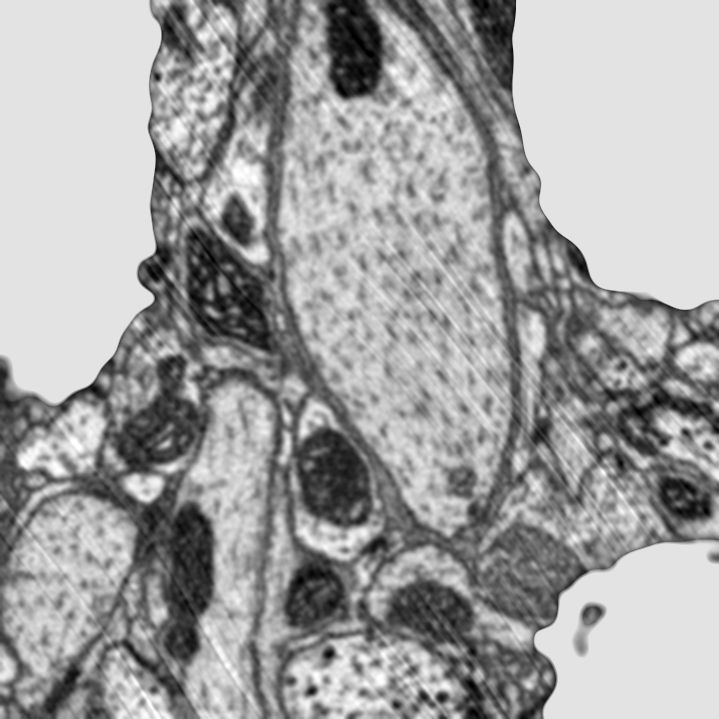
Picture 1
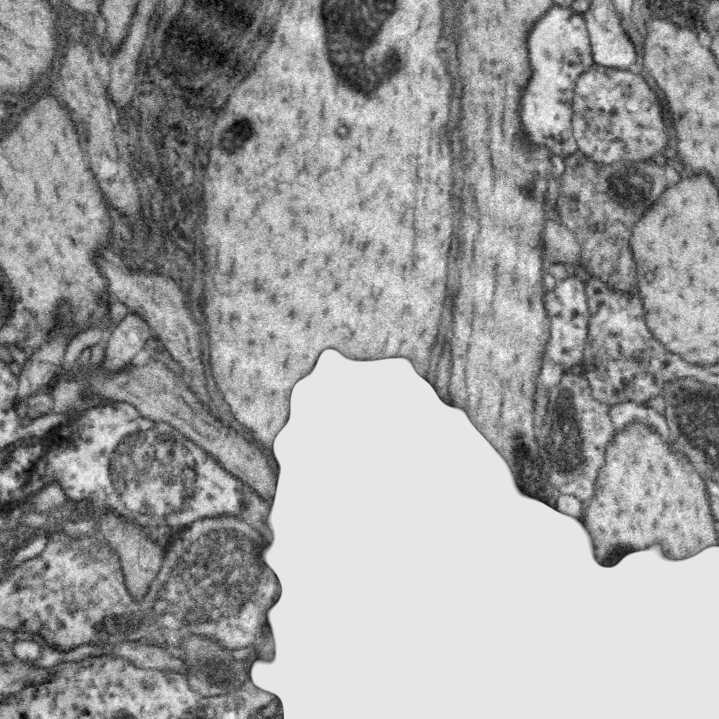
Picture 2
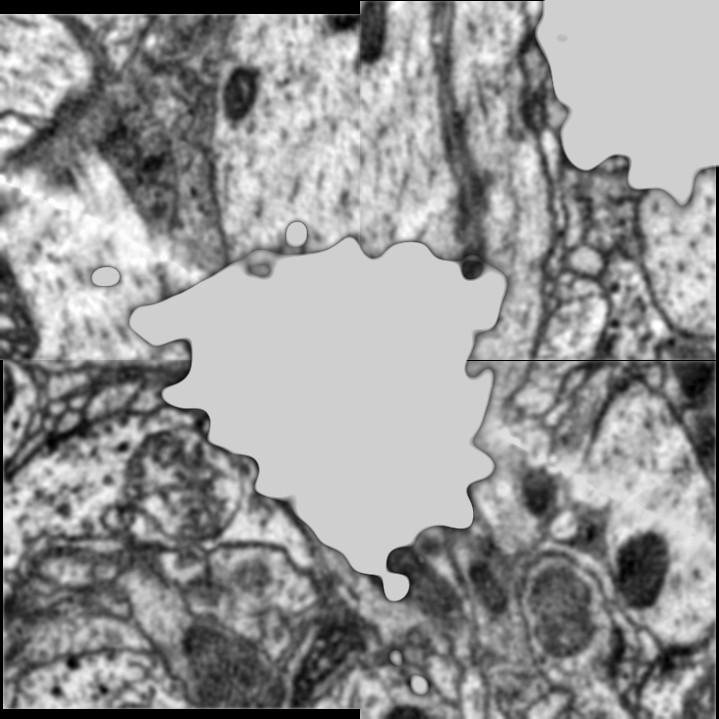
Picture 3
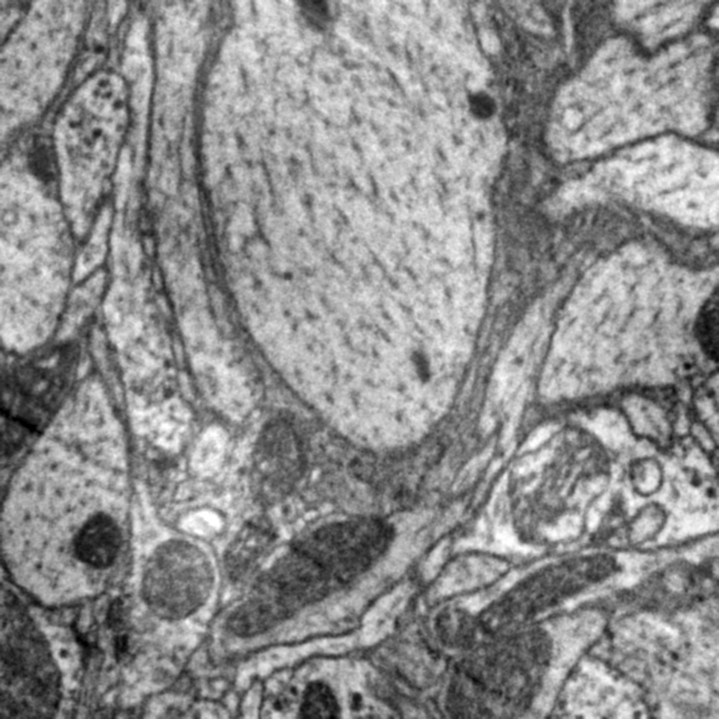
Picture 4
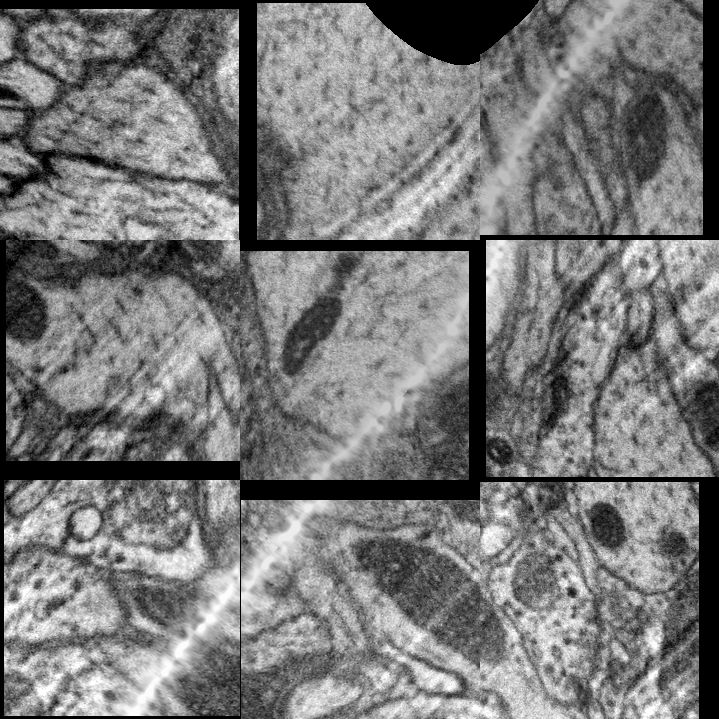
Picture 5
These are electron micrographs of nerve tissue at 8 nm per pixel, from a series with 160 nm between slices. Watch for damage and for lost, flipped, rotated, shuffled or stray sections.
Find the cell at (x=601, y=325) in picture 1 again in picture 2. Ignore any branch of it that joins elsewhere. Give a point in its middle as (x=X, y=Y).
(x=159, y=396)

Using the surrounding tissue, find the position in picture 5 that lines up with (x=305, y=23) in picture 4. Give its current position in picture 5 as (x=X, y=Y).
(x=403, y=72)

